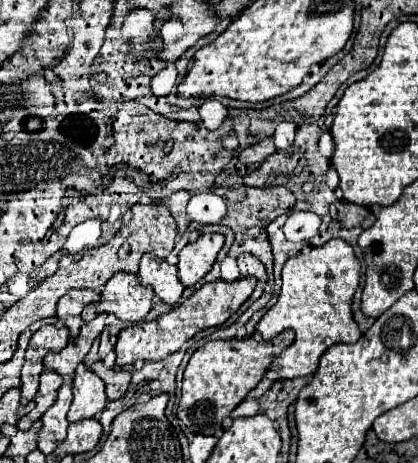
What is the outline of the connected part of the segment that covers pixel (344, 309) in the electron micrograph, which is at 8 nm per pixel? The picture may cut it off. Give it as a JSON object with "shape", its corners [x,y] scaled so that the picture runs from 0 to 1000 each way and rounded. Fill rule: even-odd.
{"shape":[[[787,518],[773,531],[744,536],[734,549],[711,549],[682,566],[663,657],[615,700],[615,721],[634,734],[663,726],[682,708],[706,713],[706,739],[648,782],[648,799],[677,821],[749,808],[768,765],[787,747],[806,739],[854,739],[864,730],[859,704],[840,678],[840,648],[859,618],[859,587],[864,575],[844,536],[821,518]]]}

